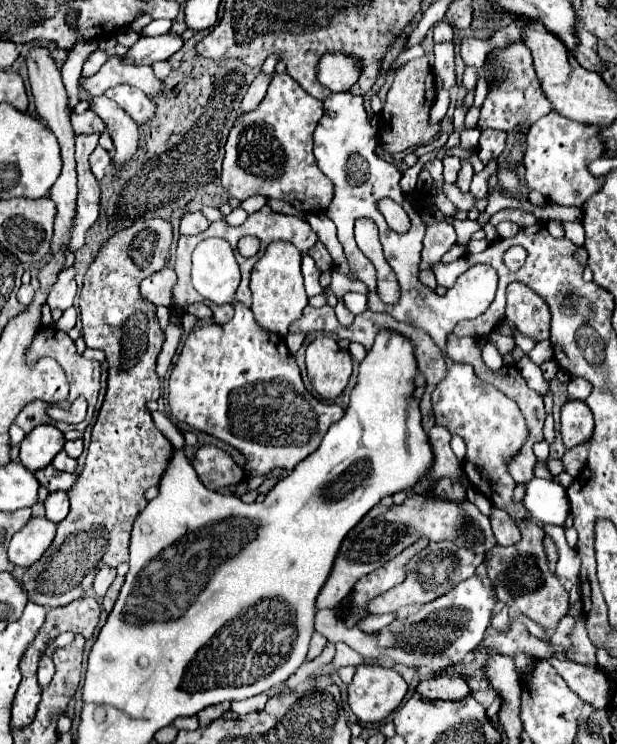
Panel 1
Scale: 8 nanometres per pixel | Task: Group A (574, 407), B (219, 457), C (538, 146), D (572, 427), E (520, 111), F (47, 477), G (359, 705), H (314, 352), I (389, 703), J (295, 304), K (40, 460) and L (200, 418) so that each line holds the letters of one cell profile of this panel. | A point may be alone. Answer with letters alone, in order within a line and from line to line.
A D
B
C
E
F
G I
H
J
K
L

